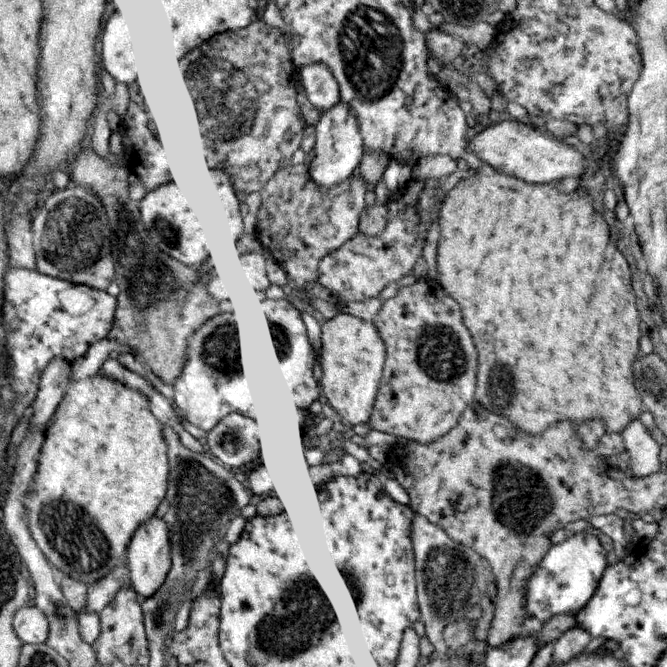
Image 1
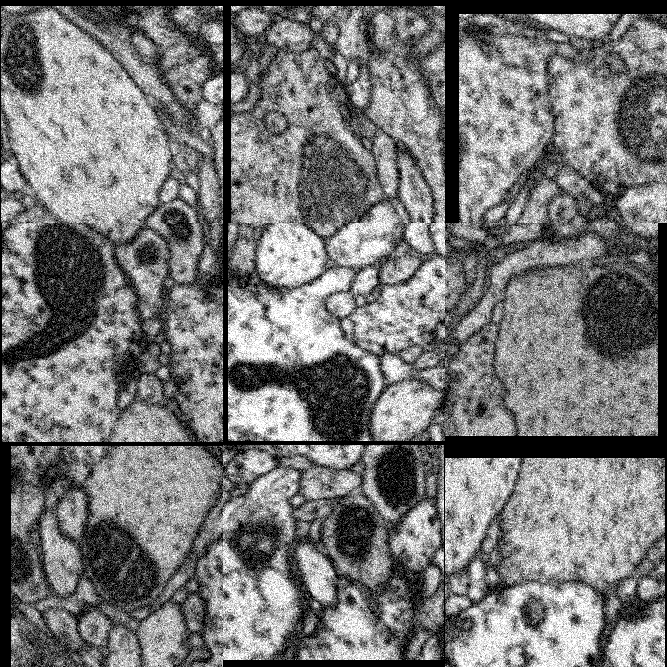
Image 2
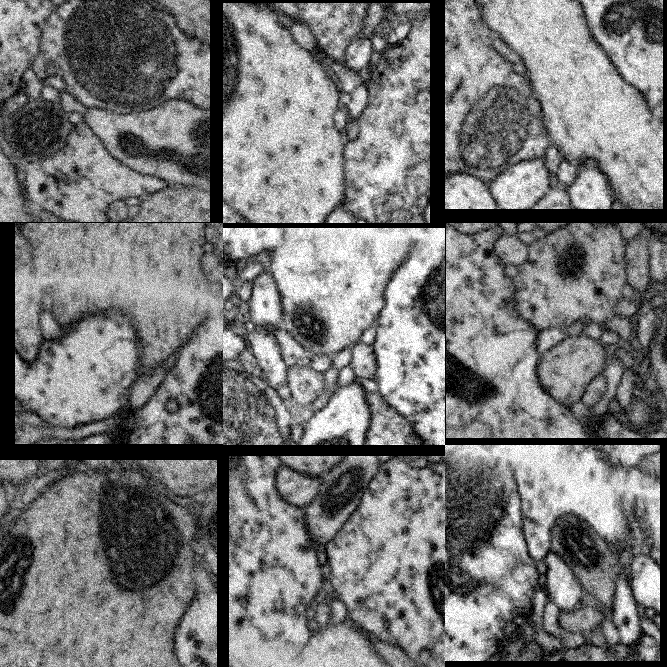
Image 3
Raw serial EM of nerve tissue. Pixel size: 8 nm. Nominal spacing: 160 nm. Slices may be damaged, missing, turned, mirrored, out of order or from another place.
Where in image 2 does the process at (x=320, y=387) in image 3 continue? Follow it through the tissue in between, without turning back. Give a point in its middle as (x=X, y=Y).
(x=95, y=628)

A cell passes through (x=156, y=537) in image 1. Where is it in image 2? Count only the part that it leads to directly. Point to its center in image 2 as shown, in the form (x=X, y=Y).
(x=166, y=638)

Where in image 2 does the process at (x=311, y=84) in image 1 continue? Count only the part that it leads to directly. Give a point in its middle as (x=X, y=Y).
(x=415, y=195)

